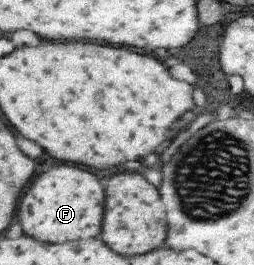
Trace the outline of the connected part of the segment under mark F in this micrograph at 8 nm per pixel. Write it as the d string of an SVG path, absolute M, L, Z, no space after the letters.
M61 163L35 179L19 206L19 221L27 235L47 243L65 243L98 237L103 215L103 189L89 169Z

